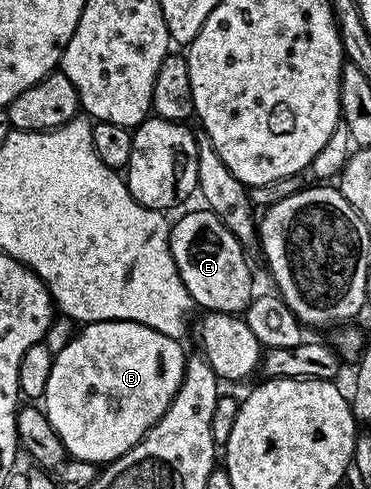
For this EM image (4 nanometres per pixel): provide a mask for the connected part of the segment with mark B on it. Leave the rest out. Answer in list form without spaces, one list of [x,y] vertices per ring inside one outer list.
[[[95,320],[82,328],[85,329],[81,333],[77,332],[56,349],[43,397],[43,411],[72,459],[104,466],[140,444],[159,418],[163,418],[183,383],[187,352],[181,349],[182,341],[178,337],[159,334],[159,330],[151,330],[151,326],[139,322]]]

